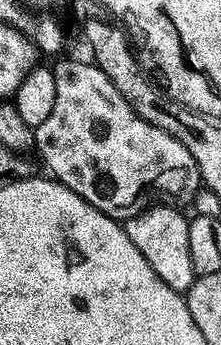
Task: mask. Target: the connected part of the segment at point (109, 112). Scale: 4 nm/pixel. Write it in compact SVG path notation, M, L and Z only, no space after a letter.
M61 60L52 65L55 74L55 106L47 122L35 130L35 152L50 168L52 179L66 184L75 194L82 196L91 206L95 206L111 219L124 222L150 207L156 196L178 196L185 202L192 201L198 189L202 187L201 171L195 158L171 134L151 126L115 90L111 78L103 74L96 64L81 60Z

